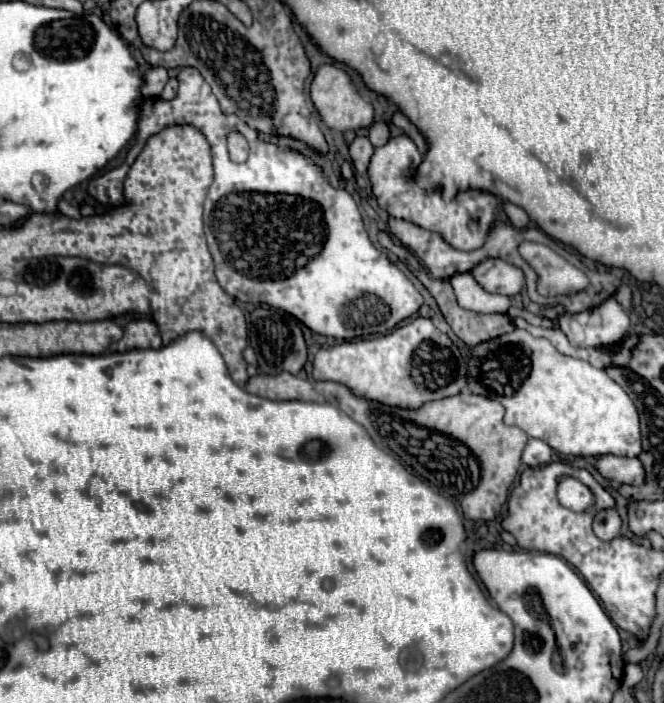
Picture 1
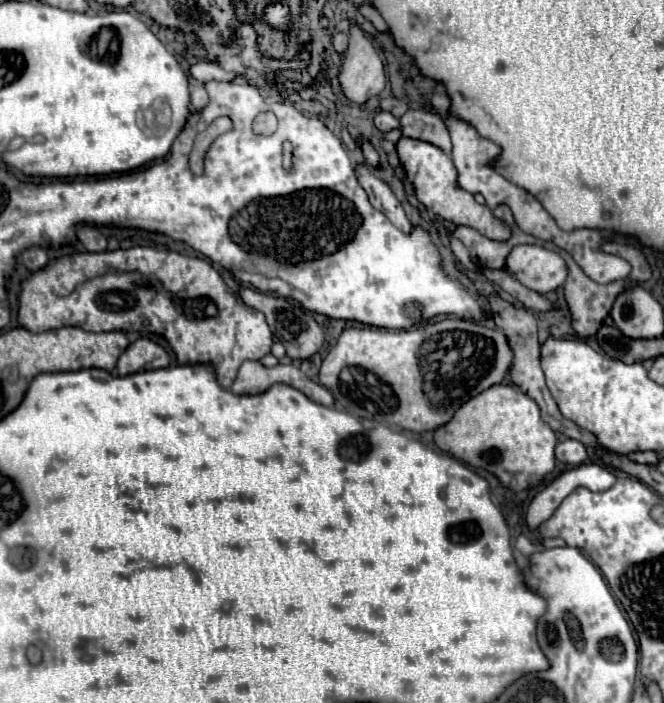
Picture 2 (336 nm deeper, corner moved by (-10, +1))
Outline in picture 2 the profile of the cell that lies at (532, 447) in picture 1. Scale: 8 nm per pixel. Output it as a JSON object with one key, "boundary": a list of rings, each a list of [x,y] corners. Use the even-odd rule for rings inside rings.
{"boundary":[[[566,438],[556,444],[556,460],[570,464],[570,466],[578,466],[586,460],[586,448],[582,442]]]}

